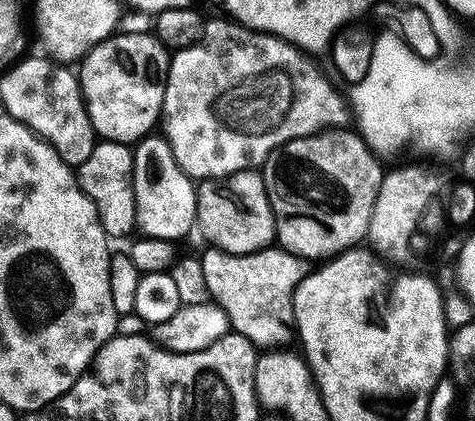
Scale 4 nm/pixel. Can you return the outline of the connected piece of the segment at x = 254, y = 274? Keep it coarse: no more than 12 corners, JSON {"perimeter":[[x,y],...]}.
{"perimeter":[[207,246],[212,302],[258,349],[289,344],[307,260]]}

